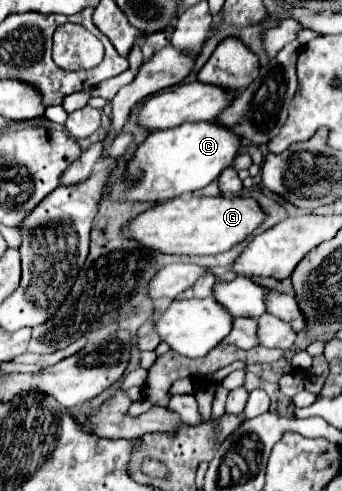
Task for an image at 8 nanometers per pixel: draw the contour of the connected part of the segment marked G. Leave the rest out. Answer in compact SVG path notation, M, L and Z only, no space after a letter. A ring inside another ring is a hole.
M177 197L129 221L125 227L125 237L161 253L219 255L245 241L265 219L267 213L253 197Z

